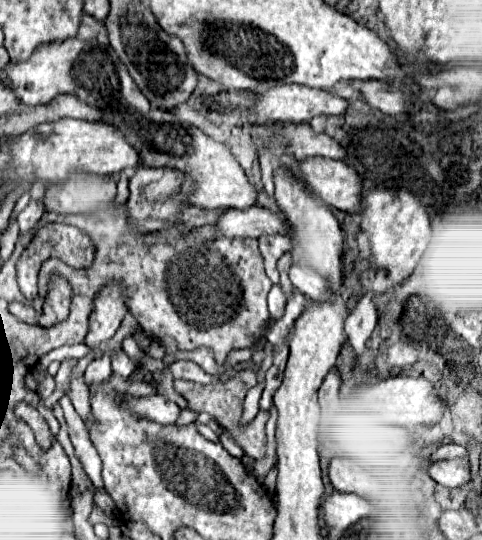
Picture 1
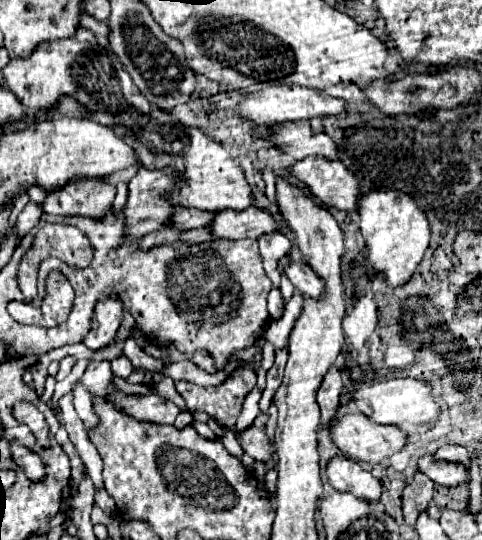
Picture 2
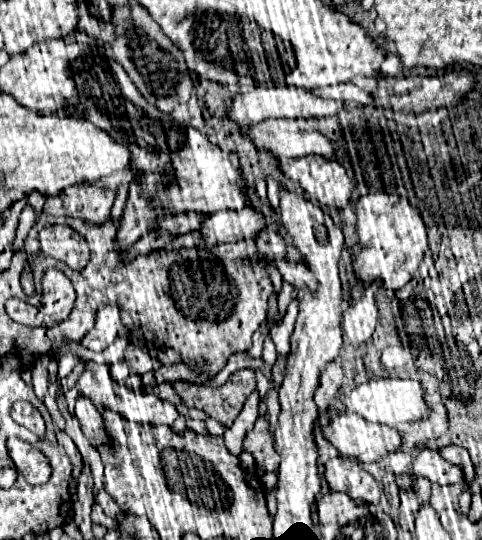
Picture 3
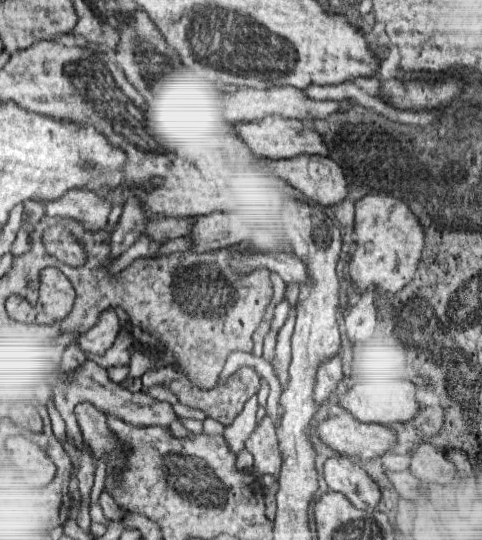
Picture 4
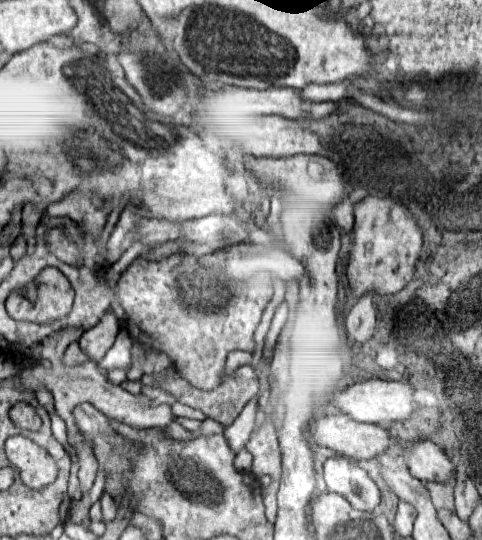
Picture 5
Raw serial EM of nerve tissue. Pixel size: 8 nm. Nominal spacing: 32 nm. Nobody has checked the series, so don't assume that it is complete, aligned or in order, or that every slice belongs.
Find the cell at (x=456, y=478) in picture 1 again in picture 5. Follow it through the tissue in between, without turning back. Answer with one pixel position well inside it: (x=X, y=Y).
(x=426, y=461)

